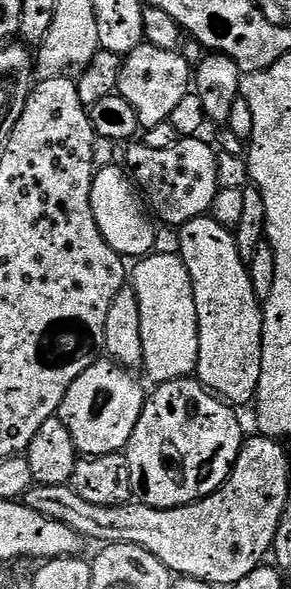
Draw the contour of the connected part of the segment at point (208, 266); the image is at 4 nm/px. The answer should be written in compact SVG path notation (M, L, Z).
M209 214L188 221L177 228L178 251L186 266L185 278L192 281L192 293L196 297L198 318L198 365L196 378L207 391L213 391L219 399L242 409L245 403L253 404L260 385L262 368L262 313L263 304L252 289L252 277L246 262L240 257L240 249L234 240L233 230L225 223L217 223Z

